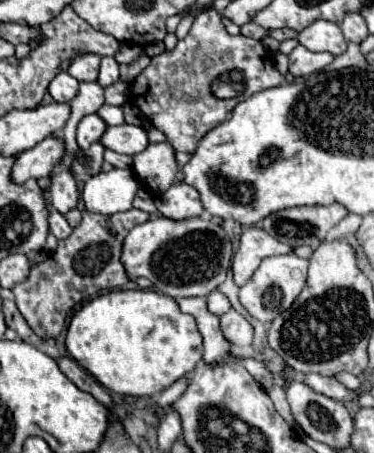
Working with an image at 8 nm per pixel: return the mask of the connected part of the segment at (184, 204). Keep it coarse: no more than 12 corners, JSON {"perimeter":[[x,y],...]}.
{"perimeter":[[185,181],[155,197],[161,215],[189,219],[203,213],[199,191]]}

